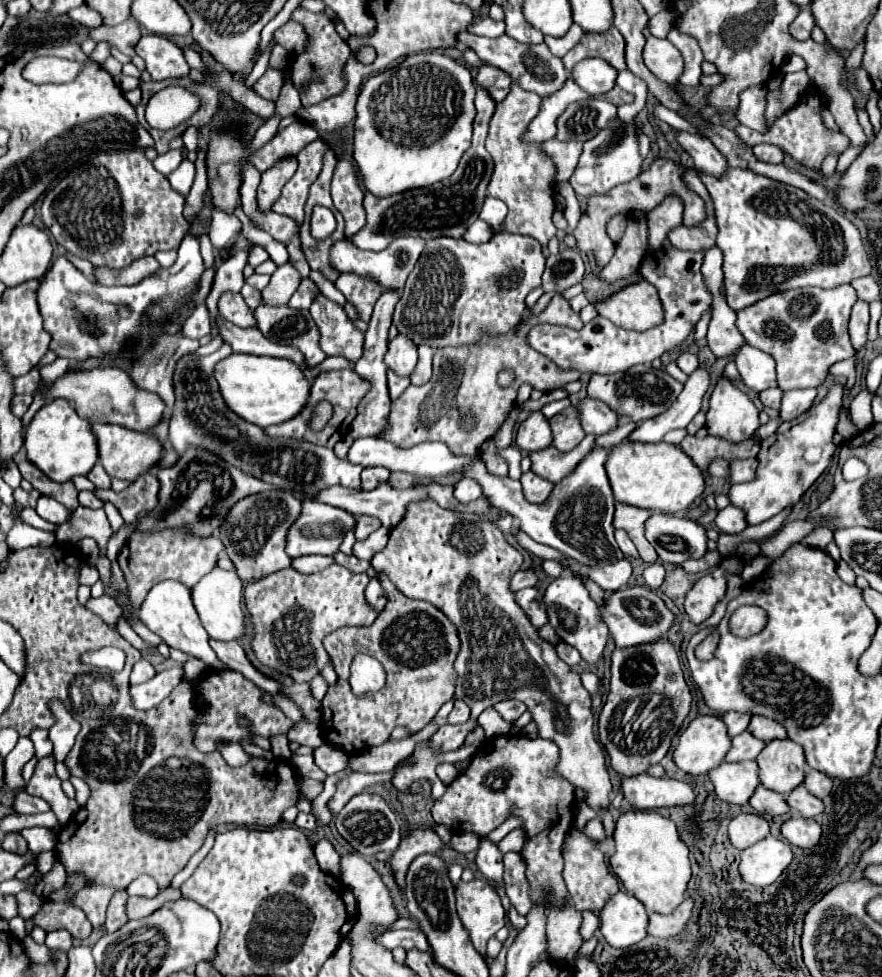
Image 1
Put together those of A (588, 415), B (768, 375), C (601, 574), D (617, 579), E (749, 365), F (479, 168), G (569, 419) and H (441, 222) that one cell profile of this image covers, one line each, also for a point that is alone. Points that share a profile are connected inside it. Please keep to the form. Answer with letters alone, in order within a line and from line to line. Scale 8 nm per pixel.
A
B E
C D
F H
G

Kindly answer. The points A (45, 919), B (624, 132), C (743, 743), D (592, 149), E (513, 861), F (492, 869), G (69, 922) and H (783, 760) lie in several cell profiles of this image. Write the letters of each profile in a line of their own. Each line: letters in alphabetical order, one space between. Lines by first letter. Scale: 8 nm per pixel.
A G
B D
C
E
F
H

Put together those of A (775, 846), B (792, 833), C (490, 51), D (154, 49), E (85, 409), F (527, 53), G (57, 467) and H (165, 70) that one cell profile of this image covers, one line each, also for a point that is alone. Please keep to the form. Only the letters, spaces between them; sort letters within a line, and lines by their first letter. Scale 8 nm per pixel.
A
B
C F
D H
E
G

